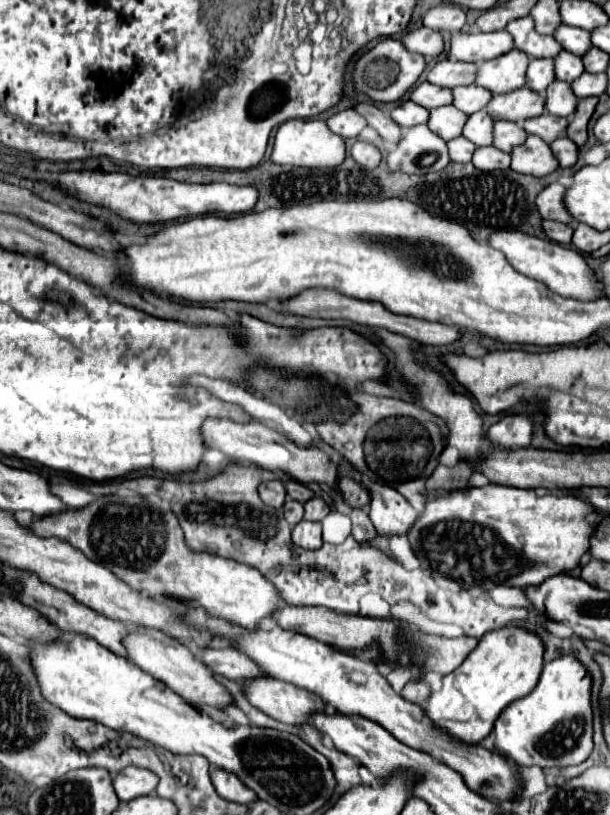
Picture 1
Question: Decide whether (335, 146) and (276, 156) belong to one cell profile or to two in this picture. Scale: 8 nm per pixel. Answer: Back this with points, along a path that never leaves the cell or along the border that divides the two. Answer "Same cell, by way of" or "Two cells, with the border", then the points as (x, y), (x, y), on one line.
Same cell, by way of (299, 143)

